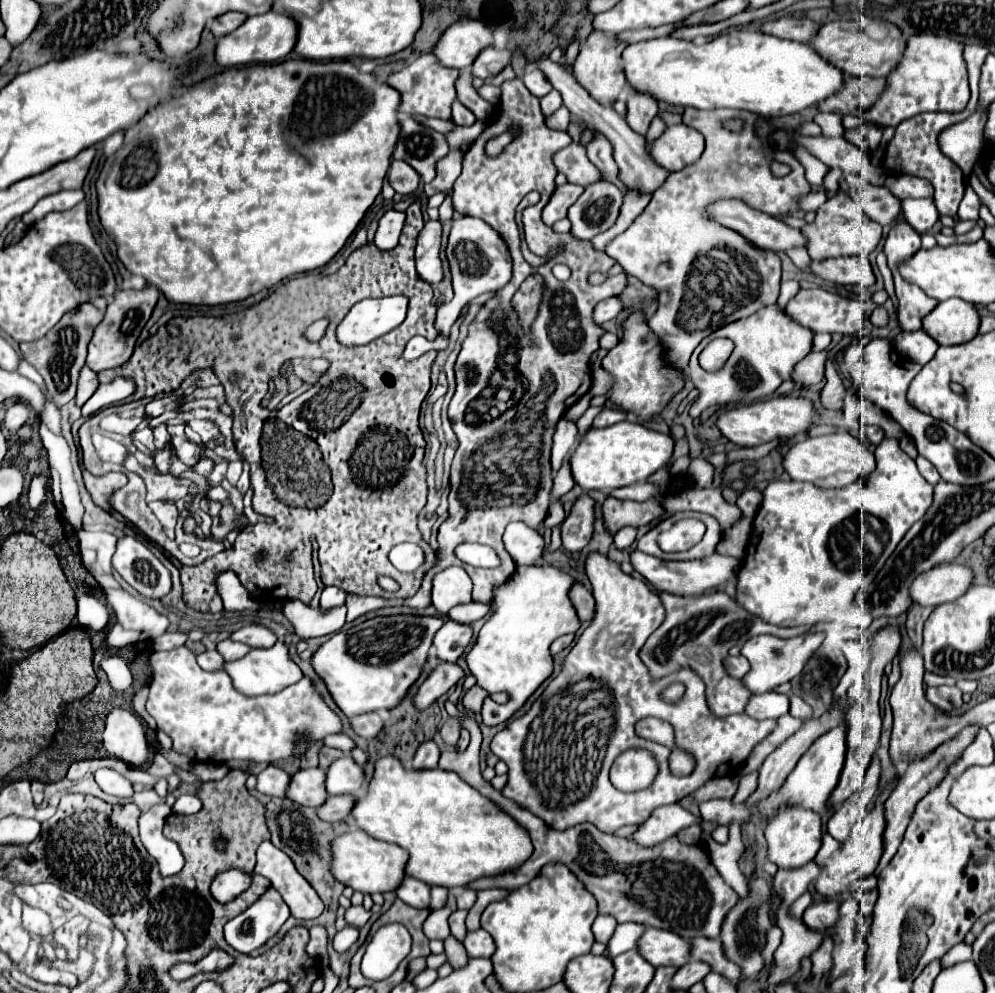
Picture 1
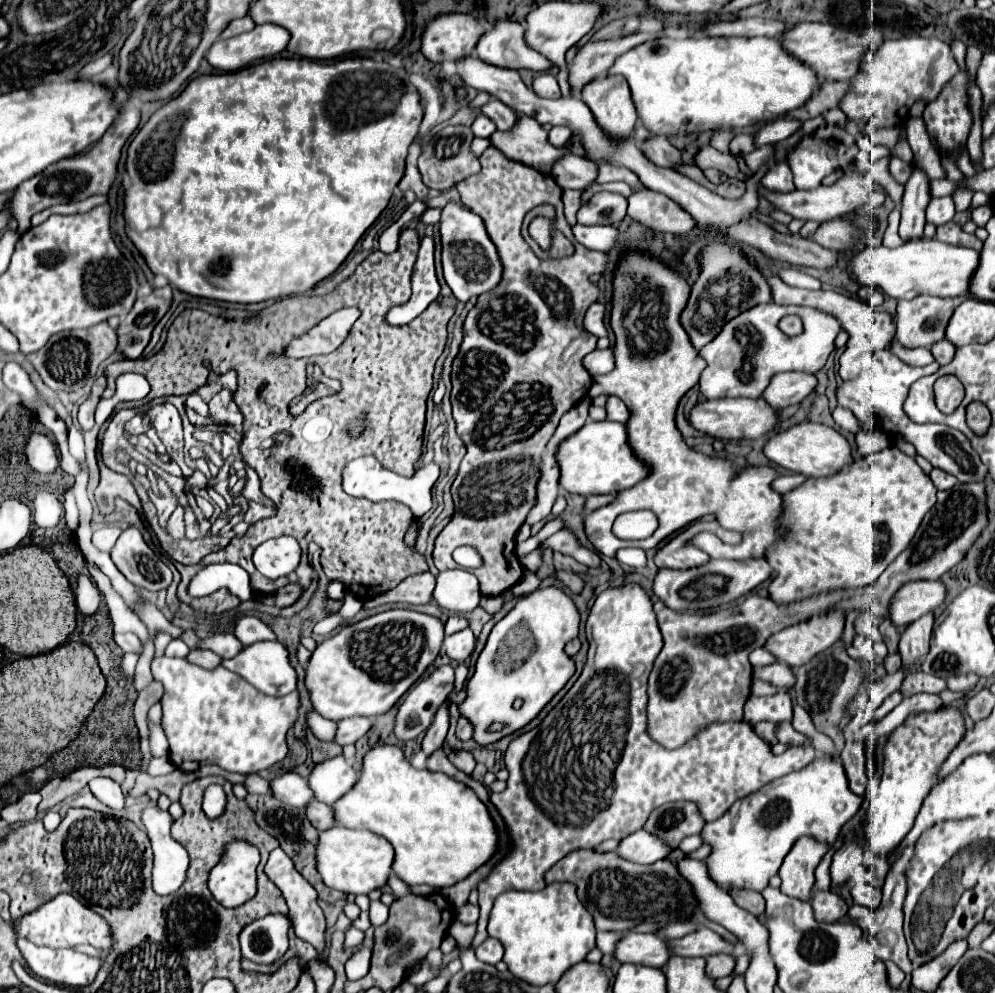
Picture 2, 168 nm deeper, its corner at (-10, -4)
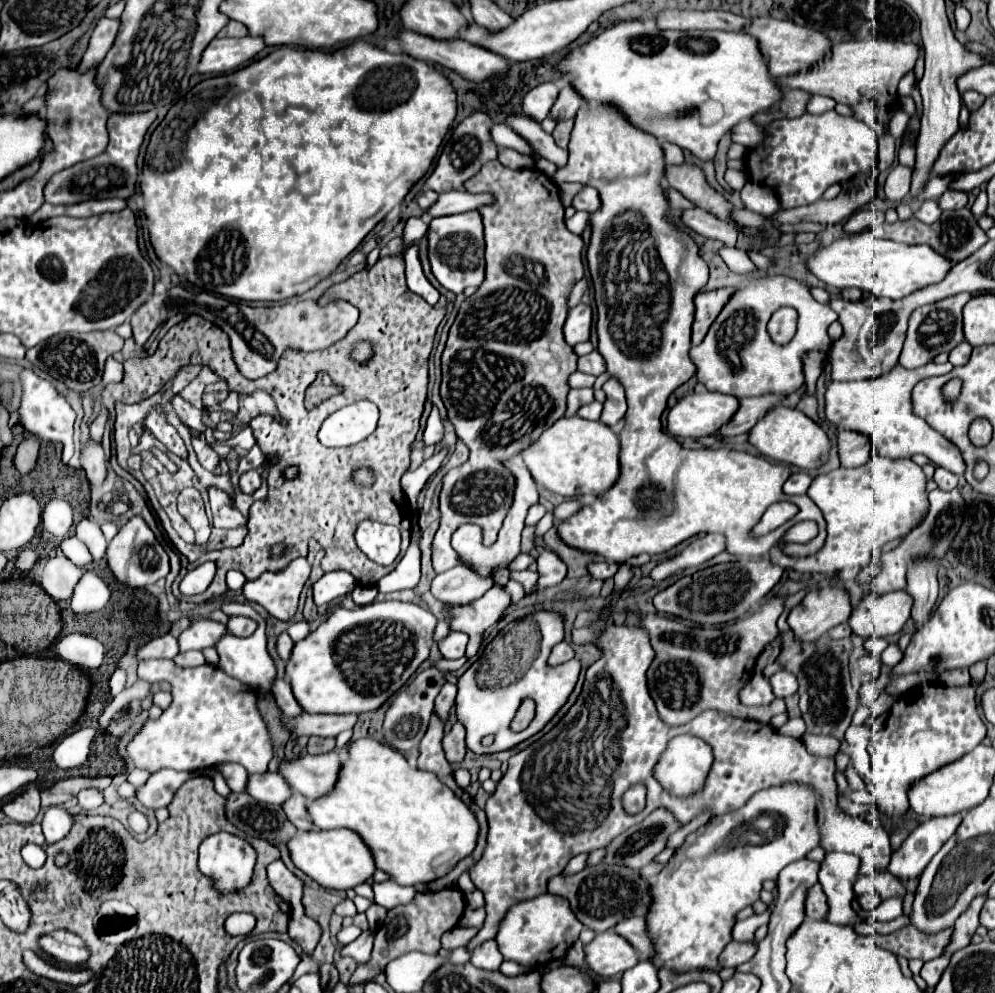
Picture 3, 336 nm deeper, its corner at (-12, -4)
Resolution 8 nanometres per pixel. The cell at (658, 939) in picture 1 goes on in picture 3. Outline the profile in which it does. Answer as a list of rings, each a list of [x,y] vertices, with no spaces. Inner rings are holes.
[[[601,932],[585,946],[587,968],[597,976],[615,976],[639,962],[637,950],[617,932]]]

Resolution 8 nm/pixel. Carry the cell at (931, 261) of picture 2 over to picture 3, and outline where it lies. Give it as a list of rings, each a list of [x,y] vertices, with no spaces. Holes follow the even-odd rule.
[[[865,230],[855,236],[841,238],[829,246],[823,246],[807,262],[809,270],[829,286],[835,286],[835,288],[855,286],[871,292],[873,296],[889,296],[889,298],[903,298],[915,290],[921,290],[945,280],[945,276],[955,264],[957,264],[955,260],[935,252],[927,244],[909,246],[893,240],[881,240],[881,238],[875,238],[871,230]]]

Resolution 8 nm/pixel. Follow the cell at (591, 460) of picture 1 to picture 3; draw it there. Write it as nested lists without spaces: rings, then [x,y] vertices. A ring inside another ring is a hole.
[[[573,416],[557,420],[557,424],[543,432],[543,436],[523,452],[523,460],[535,482],[551,492],[557,492],[565,498],[587,494],[601,496],[613,488],[621,476],[619,448],[619,436],[607,424]]]

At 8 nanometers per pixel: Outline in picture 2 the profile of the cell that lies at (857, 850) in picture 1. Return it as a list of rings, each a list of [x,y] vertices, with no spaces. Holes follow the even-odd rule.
[[[939,708],[933,712],[909,714],[901,726],[897,726],[885,748],[883,748],[883,774],[877,790],[873,792],[867,808],[873,832],[869,846],[877,856],[887,856],[889,850],[899,846],[899,842],[913,828],[915,816],[923,804],[923,798],[931,792],[937,772],[947,760],[949,752],[965,736],[965,720],[959,708]]]

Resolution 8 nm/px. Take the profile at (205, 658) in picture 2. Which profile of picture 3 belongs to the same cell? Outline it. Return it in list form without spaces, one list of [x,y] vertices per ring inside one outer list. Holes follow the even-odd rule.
[[[191,650],[191,652],[179,652],[177,658],[175,658],[175,664],[177,666],[183,666],[183,668],[193,668],[193,666],[203,666],[207,660],[203,656],[203,652],[199,650]]]

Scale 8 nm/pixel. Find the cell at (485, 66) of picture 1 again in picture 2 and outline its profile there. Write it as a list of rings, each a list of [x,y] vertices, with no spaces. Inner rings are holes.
[[[497,20],[491,30],[487,30],[479,44],[475,46],[475,54],[501,68],[529,68],[529,70],[547,70],[553,64],[547,62],[545,56],[531,50],[525,44],[525,28],[513,20]]]

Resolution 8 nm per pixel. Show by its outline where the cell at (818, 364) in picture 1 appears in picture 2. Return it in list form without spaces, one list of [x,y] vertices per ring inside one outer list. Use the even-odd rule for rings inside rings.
[[[783,372],[771,378],[771,384],[763,392],[763,400],[773,410],[783,410],[787,406],[799,404],[805,396],[815,390],[817,378],[805,372]]]

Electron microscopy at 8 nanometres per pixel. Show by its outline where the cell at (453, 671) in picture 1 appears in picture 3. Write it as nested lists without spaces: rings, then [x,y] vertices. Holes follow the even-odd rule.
[[[427,668],[427,670],[419,672],[411,682],[407,682],[397,692],[393,704],[389,706],[389,710],[385,714],[385,724],[383,724],[383,732],[385,732],[389,746],[403,752],[403,750],[413,750],[421,742],[421,736],[425,736],[427,726],[429,726],[429,718],[433,714],[433,702],[445,682],[447,682],[447,678],[445,678],[443,670]]]

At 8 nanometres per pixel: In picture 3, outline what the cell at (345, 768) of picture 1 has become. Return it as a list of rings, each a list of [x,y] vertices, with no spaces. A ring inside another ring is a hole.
[[[337,752],[311,756],[303,754],[293,762],[281,762],[279,774],[293,786],[295,792],[301,792],[309,800],[319,800],[333,792],[343,762]]]

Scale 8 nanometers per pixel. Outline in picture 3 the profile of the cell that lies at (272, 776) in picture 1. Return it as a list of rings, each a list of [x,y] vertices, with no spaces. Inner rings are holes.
[[[219,764],[219,772],[227,780],[231,792],[245,792],[249,774],[243,766],[239,766],[239,764]]]

